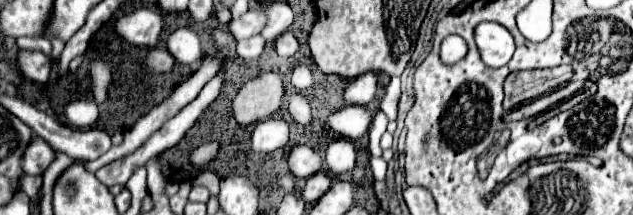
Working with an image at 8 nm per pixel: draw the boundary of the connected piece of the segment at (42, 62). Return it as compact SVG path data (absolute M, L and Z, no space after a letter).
M18 51L16 65L22 75L28 75L28 79L36 83L46 83L50 79L50 59L42 51Z

